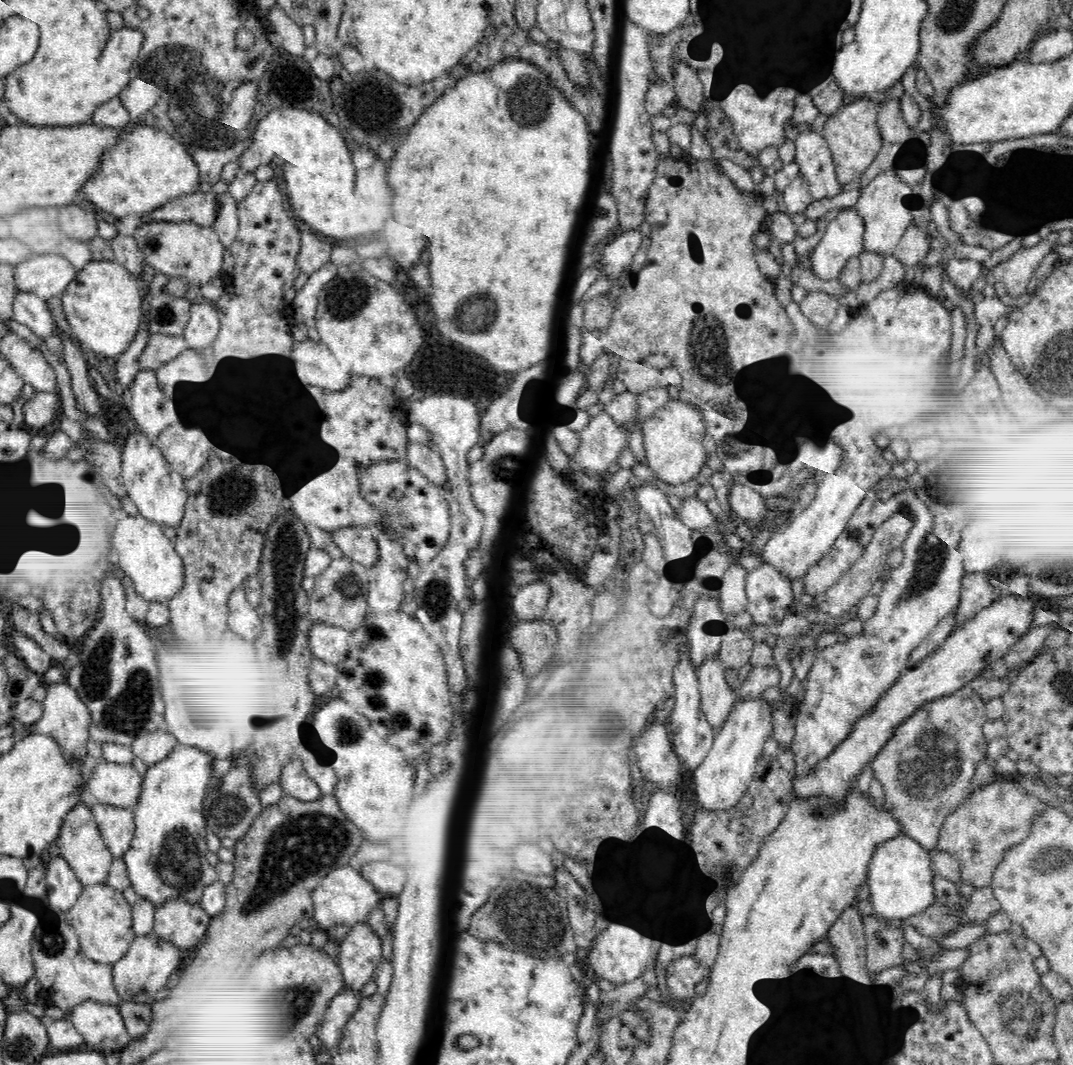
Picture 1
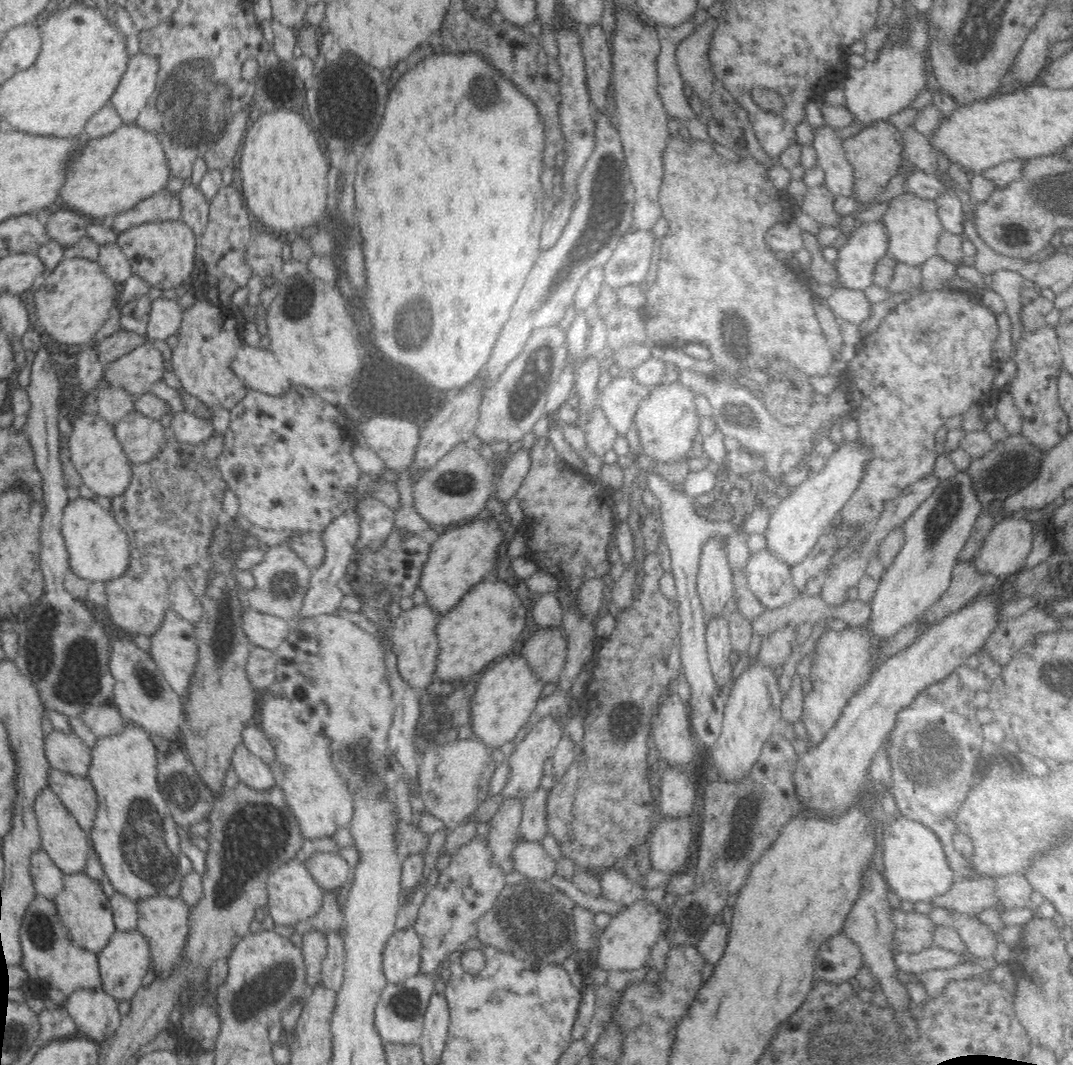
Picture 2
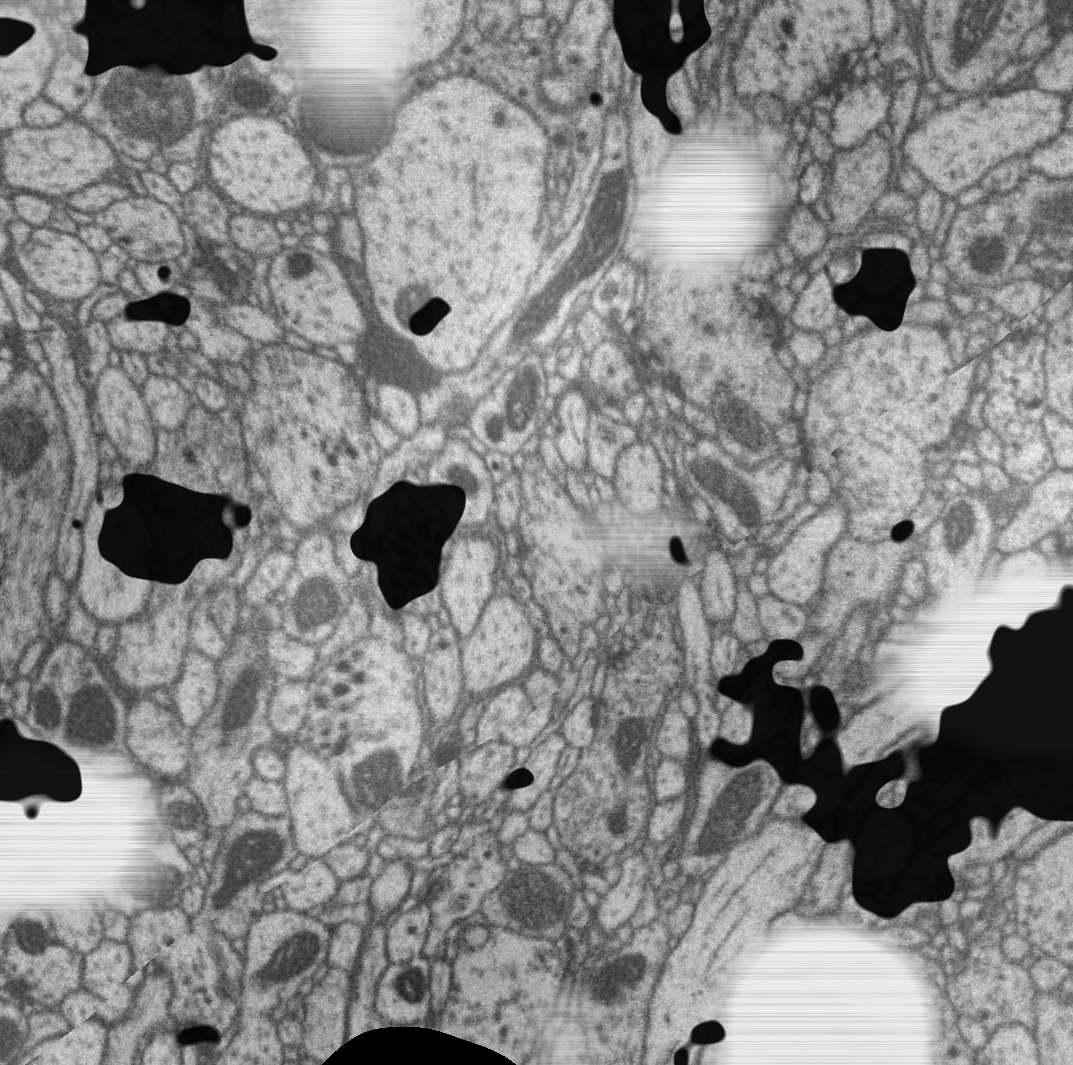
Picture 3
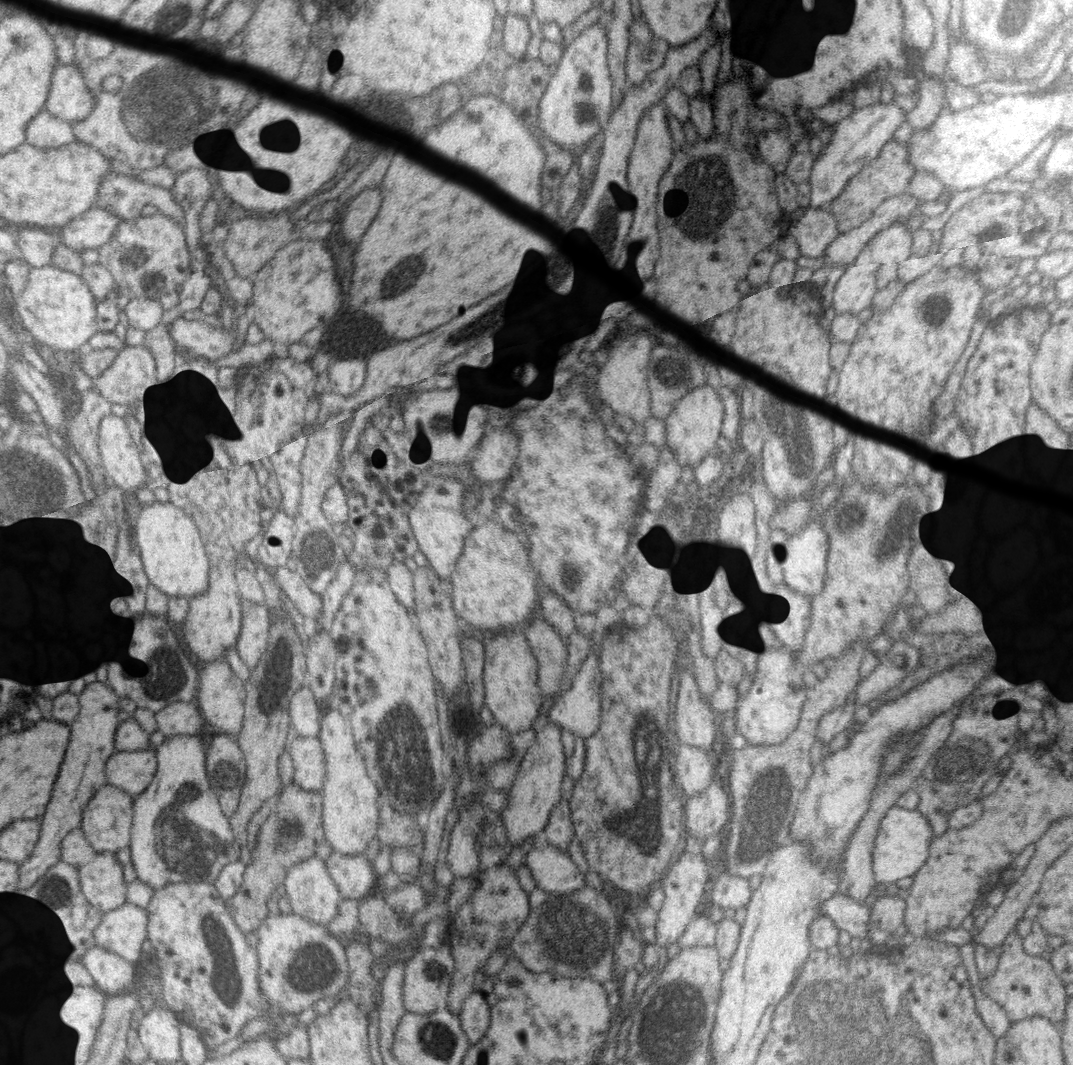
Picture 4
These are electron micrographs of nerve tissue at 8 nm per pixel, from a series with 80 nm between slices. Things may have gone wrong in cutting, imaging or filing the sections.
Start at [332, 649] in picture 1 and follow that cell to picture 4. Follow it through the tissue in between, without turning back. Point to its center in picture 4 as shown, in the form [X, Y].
[306, 601]

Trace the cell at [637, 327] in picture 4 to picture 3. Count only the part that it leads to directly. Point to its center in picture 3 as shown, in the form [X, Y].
[589, 333]

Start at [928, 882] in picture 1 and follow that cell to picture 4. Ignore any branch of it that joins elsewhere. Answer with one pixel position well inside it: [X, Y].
[901, 848]

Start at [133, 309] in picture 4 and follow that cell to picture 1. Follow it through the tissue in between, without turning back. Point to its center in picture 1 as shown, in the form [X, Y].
[203, 325]

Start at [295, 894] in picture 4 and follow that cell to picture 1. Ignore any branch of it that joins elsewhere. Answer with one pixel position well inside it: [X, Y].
[344, 899]

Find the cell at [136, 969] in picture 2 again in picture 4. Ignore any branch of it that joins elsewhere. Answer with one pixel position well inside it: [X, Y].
[124, 932]

